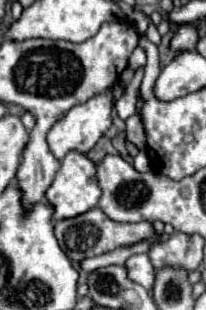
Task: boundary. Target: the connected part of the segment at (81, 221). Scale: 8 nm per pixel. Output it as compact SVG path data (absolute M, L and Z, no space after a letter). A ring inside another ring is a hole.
M93 208L81 216L75 218L67 218L67 220L57 220L55 222L55 238L59 242L59 246L63 248L63 252L73 260L73 262L81 262L85 258L93 258L105 252L111 252L119 246L129 246L141 240L151 238L153 242L157 242L157 238L153 236L153 226L149 222L135 222L135 224L123 224L123 222L113 222L111 218L107 218L103 214L101 208Z

